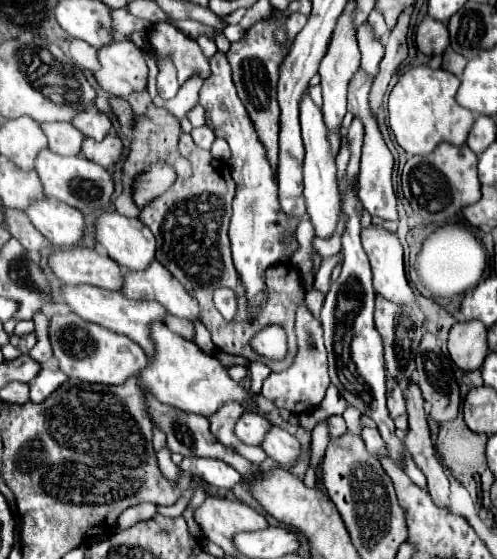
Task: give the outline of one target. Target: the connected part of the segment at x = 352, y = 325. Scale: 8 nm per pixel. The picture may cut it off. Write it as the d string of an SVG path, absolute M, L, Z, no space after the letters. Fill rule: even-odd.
M353 119L347 131L347 143L351 151L351 159L347 165L347 191L343 193L343 211L345 211L345 231L341 235L343 241L343 269L339 279L331 285L323 309L321 309L321 323L325 331L325 347L329 355L329 377L331 383L339 389L349 405L361 411L361 415L371 417L381 437L385 439L385 447L395 465L403 465L405 445L401 439L395 437L395 425L385 405L385 363L383 363L383 341L373 323L373 307L375 307L375 291L371 285L371 267L369 259L361 247L359 231L361 231L361 217L357 215L357 193L355 193L355 177L359 173L359 157L363 145L363 125L359 119Z

